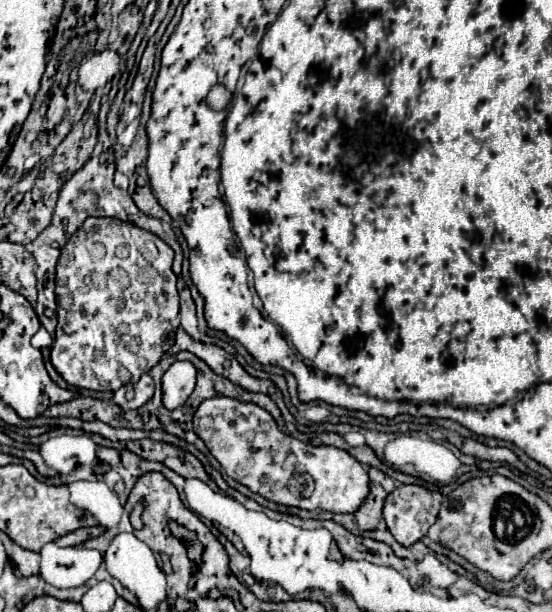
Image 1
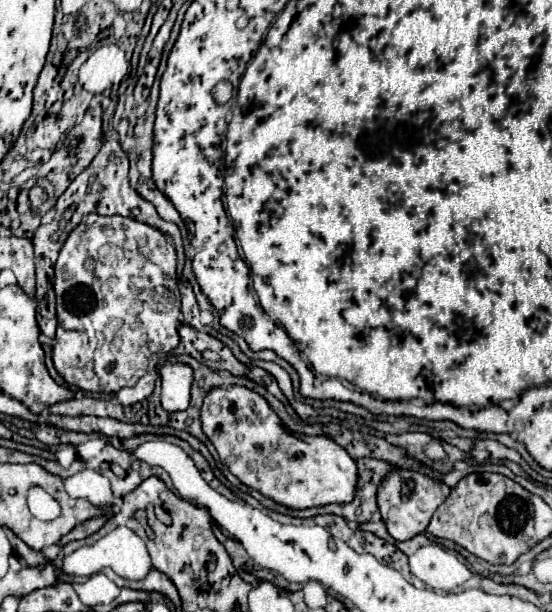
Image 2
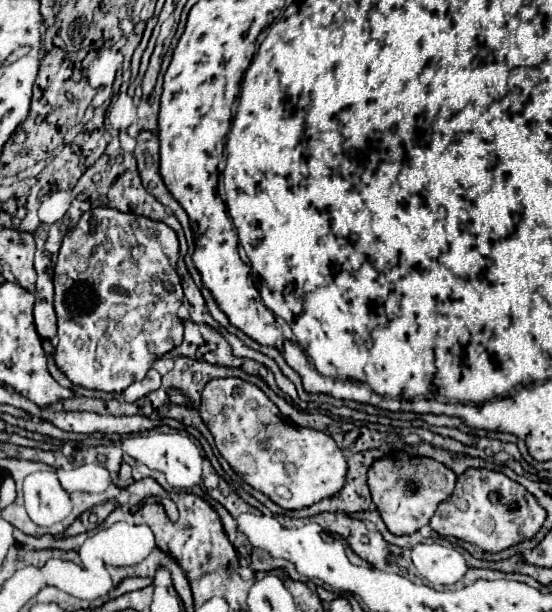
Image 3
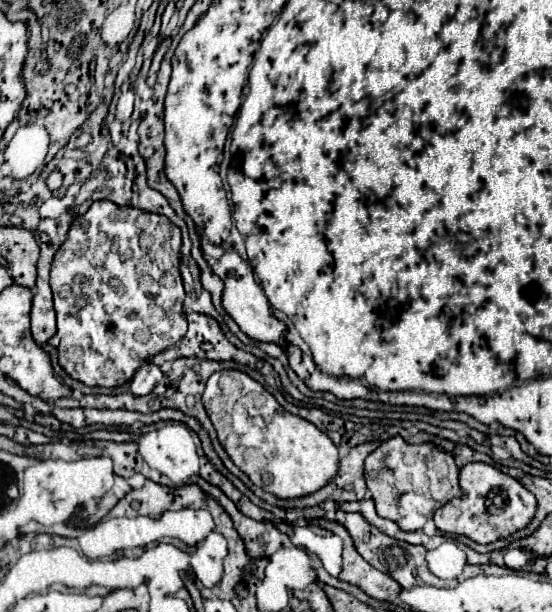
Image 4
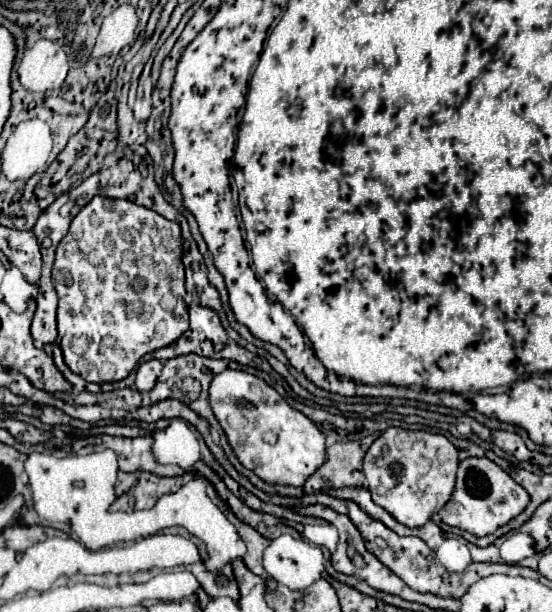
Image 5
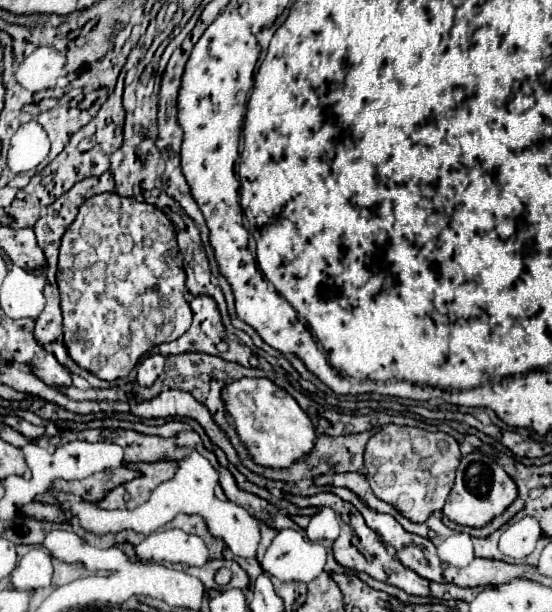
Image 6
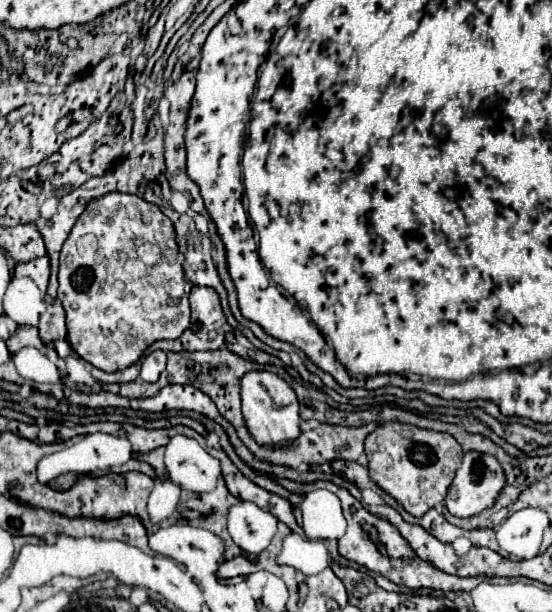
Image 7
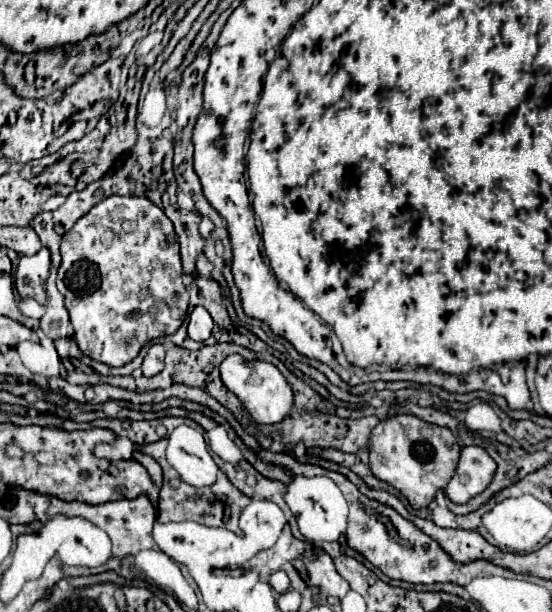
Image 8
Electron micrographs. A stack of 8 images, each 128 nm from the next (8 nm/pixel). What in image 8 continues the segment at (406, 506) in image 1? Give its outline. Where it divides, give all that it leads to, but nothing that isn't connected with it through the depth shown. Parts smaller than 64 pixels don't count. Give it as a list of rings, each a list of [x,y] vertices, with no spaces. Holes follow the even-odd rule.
[[[410,414],[378,422],[372,430],[368,450],[372,474],[402,492],[414,510],[426,508],[434,500],[436,492],[446,488],[460,460],[460,446],[448,428],[428,424]]]

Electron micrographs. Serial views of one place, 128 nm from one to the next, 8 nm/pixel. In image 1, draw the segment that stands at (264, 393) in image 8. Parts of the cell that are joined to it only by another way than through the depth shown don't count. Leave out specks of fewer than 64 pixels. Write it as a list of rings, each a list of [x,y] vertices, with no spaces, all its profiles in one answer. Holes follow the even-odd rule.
[[[226,396],[208,398],[196,408],[192,424],[226,474],[270,502],[304,510],[320,508],[354,514],[370,492],[368,472],[348,452],[334,446],[304,444],[282,434],[274,418],[256,404],[244,404]]]

